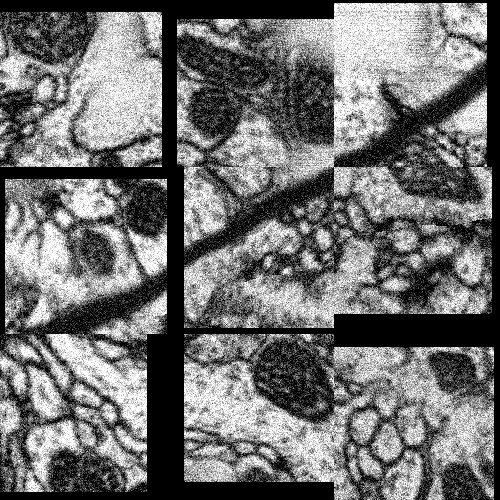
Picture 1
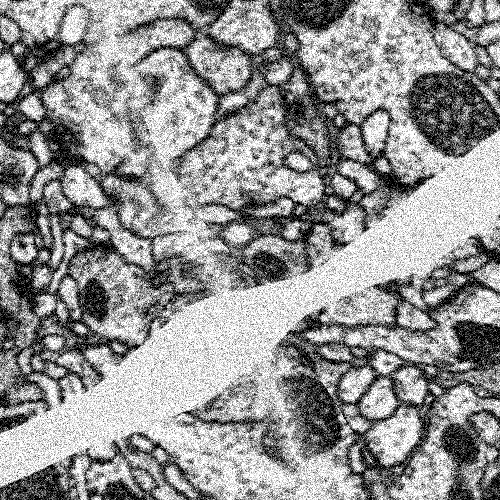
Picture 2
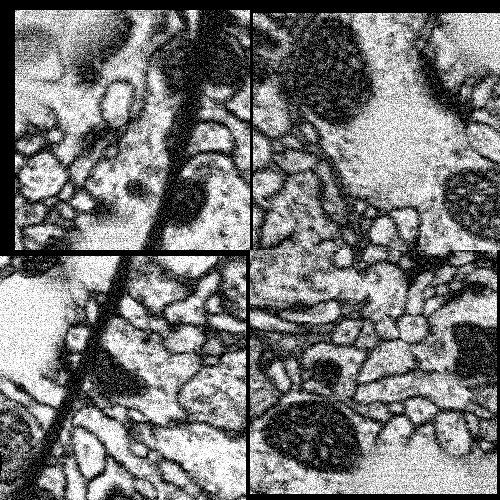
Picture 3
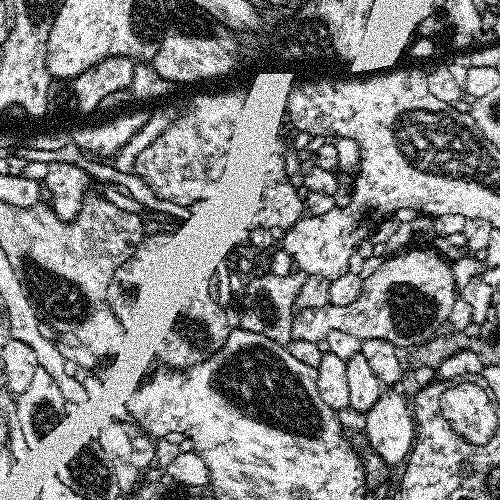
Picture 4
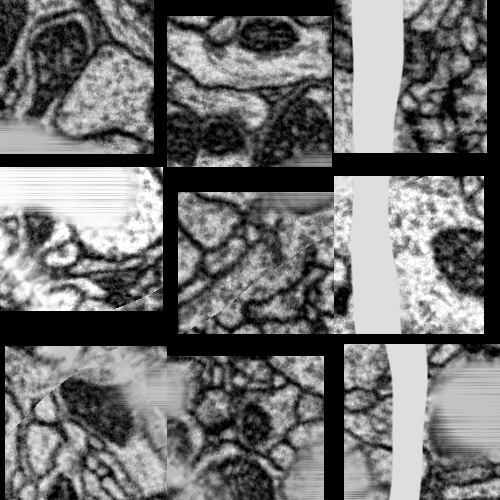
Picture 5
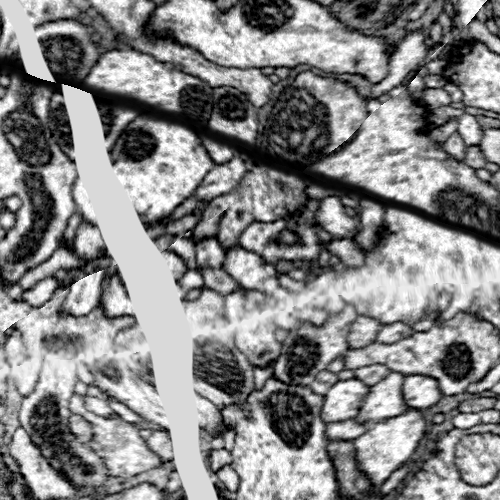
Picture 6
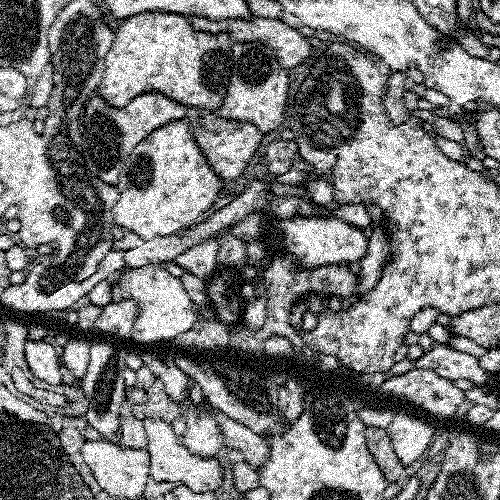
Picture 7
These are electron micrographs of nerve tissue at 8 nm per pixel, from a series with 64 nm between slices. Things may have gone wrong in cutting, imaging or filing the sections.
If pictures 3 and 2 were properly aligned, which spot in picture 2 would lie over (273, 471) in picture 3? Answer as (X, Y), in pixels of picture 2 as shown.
(270, 483)

